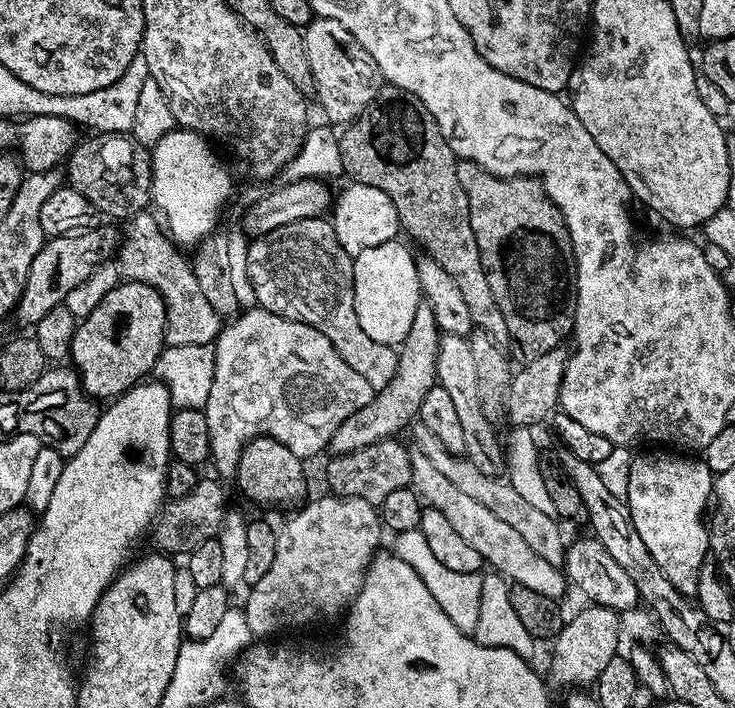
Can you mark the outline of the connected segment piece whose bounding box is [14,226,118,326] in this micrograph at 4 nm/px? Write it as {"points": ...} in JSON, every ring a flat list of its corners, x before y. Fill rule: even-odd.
{"points":[[93,226,70,236,53,236,45,239,42,250,38,250,38,258,30,265,30,274,26,274,26,286,22,290,22,298,16,303,15,319,20,319,28,326,34,326,54,306,64,303,66,294,74,290,92,273,99,264,111,261,118,248,118,232,112,228]]}

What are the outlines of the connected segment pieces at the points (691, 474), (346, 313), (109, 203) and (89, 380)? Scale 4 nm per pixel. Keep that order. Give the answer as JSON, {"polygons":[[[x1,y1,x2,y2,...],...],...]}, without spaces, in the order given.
{"polygons":[[[644,450,639,454,633,455,632,465,630,466,630,482,628,483,628,495,626,503,630,510,630,518,634,518,634,530,638,530,638,535,642,537,642,542,646,542,646,550,650,550,650,554,654,554,654,562,658,562,658,566,662,566,662,574,666,574,666,578,670,578,670,582,674,582,674,586,681,592,683,596,689,598,695,597,698,590,698,578,700,571,704,565,704,561,709,559,710,552,708,552,708,540,710,541,710,532,706,527,706,516,704,520,704,507,708,504,708,495,713,495,713,481,714,473,709,470,708,465,704,463,703,459,694,457,692,454,677,454,672,450]],[[319,216,278,226,265,236,255,237,248,246,248,273,257,305,326,334,346,366,362,374,372,389,379,390,394,378,398,352,395,347,366,338,366,330,358,326,352,261,339,244,331,219]],[[123,132,92,134,89,140,81,139,74,151,68,153,66,169,67,187,78,190,96,207,97,213,117,216,120,222,145,211,152,199,152,153,145,145,139,144,131,135]],[[124,280,116,284,114,290,110,290,110,294,106,294,106,298,102,298,102,302,98,302,98,306,94,306,94,310,90,310,90,314,86,314,76,325,76,333,72,339,72,350,70,353,70,364,77,376,80,378,80,384,84,387,84,391,89,396,100,402,108,402,118,396,123,396,129,392,131,388,135,388,153,371,156,360,161,352,164,351,166,345,164,343,164,331,166,330,166,314,164,313,164,299,158,294,158,290,154,290,150,286,146,286,142,282,134,282,133,280]]]}

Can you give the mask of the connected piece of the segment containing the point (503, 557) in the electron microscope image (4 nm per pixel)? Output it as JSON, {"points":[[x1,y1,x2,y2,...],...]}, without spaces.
{"points":[[417,455,413,459,411,487,427,507,440,511,445,516,446,522,454,526,454,531,470,547,478,550,481,561,487,567,489,564,492,567,489,569,493,573,503,576,513,585,521,584,529,590,538,590,538,594,546,594,546,598,551,600,561,599,560,595,563,594,564,588,566,589,566,577,563,571,550,566,546,558,538,558,538,554,534,554,529,544,511,526,506,526,502,518,496,517,491,510,486,510,486,506,480,505,474,498,469,498,464,491,458,490,458,486,452,485,435,468,434,462,430,462,430,458]]}

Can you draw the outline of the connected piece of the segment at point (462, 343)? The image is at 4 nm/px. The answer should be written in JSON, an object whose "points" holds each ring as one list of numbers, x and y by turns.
{"points":[[441,335,440,349,436,359,436,379,443,388,450,394,454,402,456,413,466,441,466,450,464,455,482,474,491,476,500,476,506,468,506,458,502,449,502,442,496,438,493,421,486,418,486,414,480,405,478,398,478,377,474,366,474,357,472,357,470,346,467,339,462,336]]}

